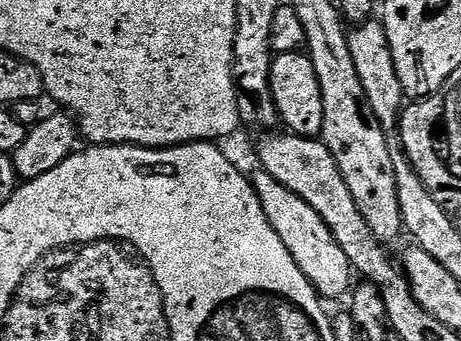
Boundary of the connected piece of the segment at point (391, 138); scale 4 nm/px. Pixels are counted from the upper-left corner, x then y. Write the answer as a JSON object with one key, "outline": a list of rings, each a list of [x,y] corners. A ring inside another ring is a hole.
{"outline":[[[372,19],[363,25],[358,25],[350,30],[347,42],[350,54],[357,58],[361,85],[365,90],[366,101],[374,113],[374,117],[381,123],[387,134],[389,155],[393,160],[394,177],[398,189],[398,203],[404,210],[409,205],[409,194],[417,191],[418,185],[414,183],[415,169],[412,168],[407,154],[403,150],[399,136],[394,132],[398,128],[400,115],[405,105],[405,94],[397,77],[396,64],[393,63],[392,49],[389,47],[387,32],[384,31],[382,22]]]}

